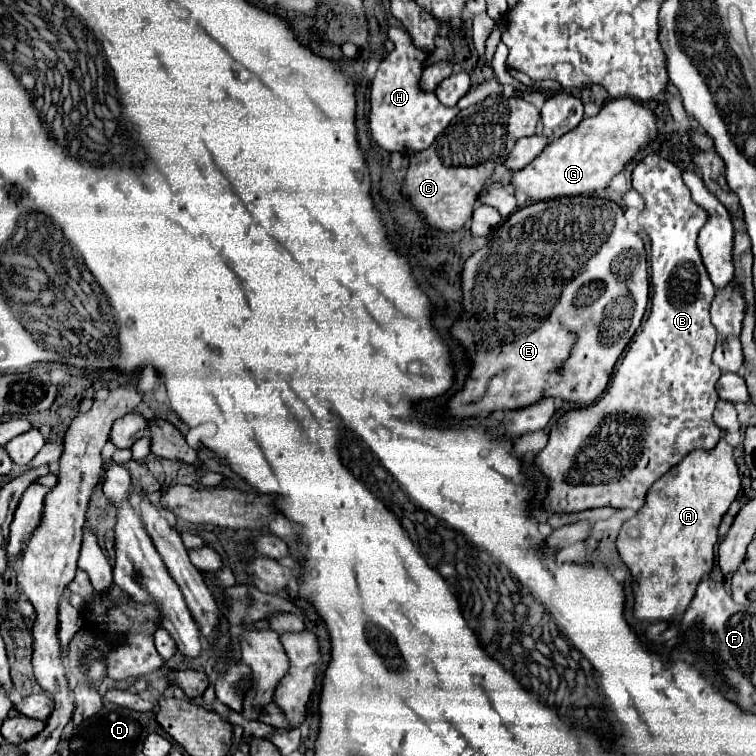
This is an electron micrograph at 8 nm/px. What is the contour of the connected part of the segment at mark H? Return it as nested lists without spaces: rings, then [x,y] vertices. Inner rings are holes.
[[[389,27],[387,37],[395,43],[395,49],[381,61],[373,85],[371,85],[371,113],[369,127],[373,139],[385,151],[399,153],[415,153],[427,149],[433,139],[449,125],[449,121],[457,115],[457,107],[443,107],[435,93],[425,93],[419,87],[421,67],[427,53],[413,47],[411,37],[401,27]]]

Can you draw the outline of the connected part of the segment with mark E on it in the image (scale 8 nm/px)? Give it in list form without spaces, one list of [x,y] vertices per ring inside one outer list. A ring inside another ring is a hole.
[[[579,195],[539,201],[515,211],[489,235],[487,245],[465,261],[461,291],[463,313],[451,327],[451,335],[463,347],[471,367],[465,385],[443,407],[445,417],[515,411],[547,397],[585,407],[607,389],[617,359],[645,315],[649,301],[645,247],[641,237],[629,231],[623,209],[609,199]]]

